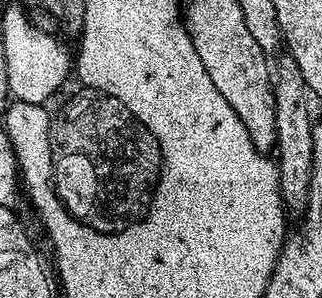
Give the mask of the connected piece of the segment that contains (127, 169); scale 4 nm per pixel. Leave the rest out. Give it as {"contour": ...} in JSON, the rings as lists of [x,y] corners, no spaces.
{"contour":[[[82,88],[82,91],[63,108],[62,115],[53,119],[50,134],[54,190],[58,194],[58,199],[62,201],[62,205],[66,207],[67,212],[71,216],[83,222],[88,228],[100,231],[101,234],[118,234],[124,228],[128,228],[132,223],[138,221],[146,213],[146,209],[149,208],[150,202],[154,198],[154,190],[158,186],[158,177],[162,174],[160,144],[154,139],[152,132],[148,132],[145,124],[138,121],[136,116],[132,116],[132,112],[128,112],[128,108],[124,108],[124,104],[120,104],[120,100],[116,100],[99,90]]]}

